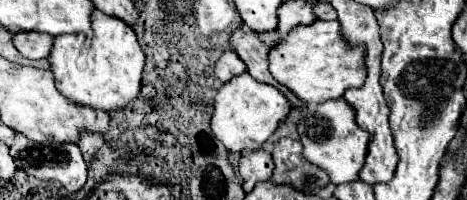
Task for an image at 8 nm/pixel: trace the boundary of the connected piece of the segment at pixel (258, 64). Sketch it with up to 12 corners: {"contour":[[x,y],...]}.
{"contour":[[277,32],[231,34],[233,50],[249,74],[275,86],[291,106],[305,104],[269,72],[269,52],[279,42]]}

